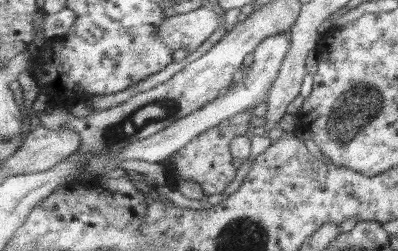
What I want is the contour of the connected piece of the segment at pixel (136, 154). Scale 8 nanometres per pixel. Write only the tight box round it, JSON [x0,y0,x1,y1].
[121,30,292,163]

